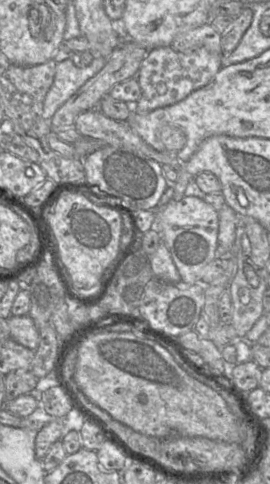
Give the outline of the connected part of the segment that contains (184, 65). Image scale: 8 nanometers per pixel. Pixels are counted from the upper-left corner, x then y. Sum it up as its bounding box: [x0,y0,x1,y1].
[132,46,224,115]

